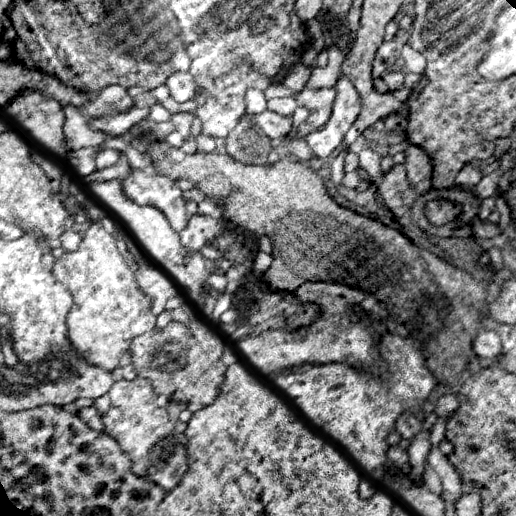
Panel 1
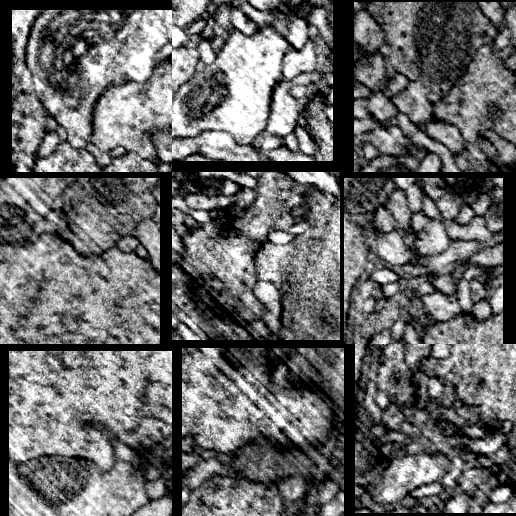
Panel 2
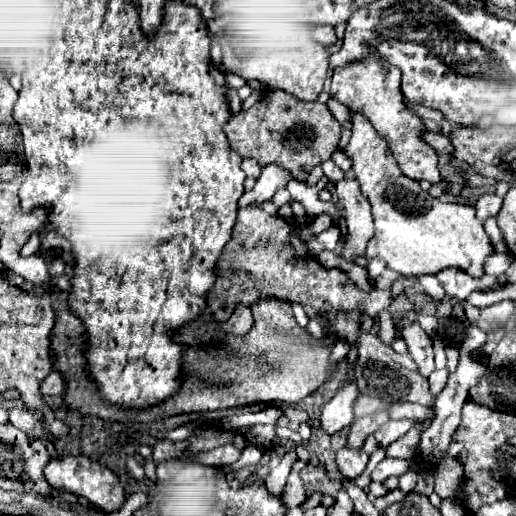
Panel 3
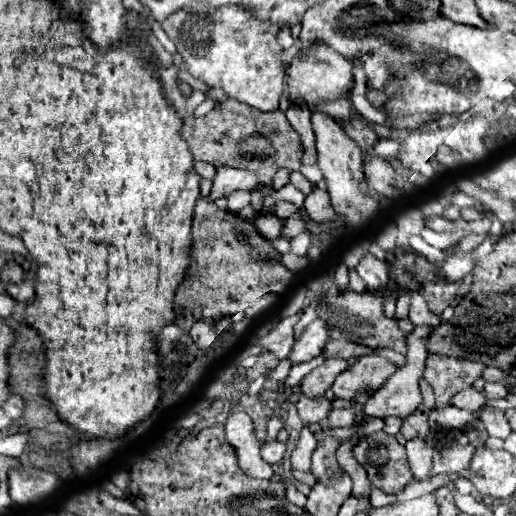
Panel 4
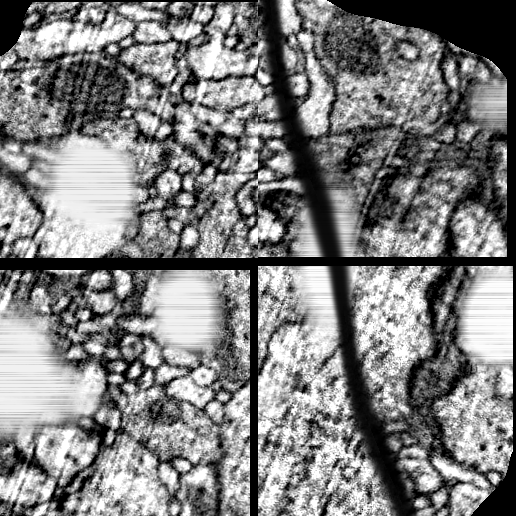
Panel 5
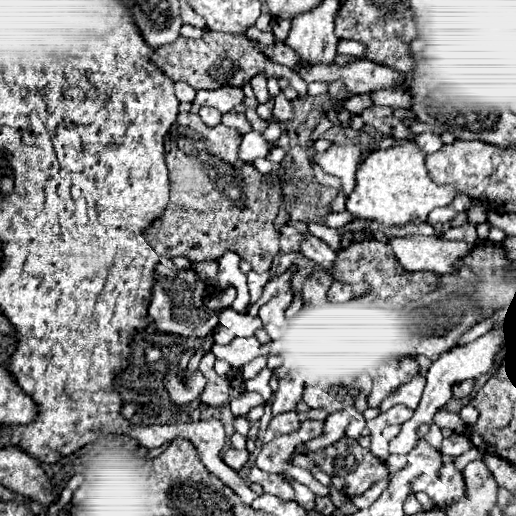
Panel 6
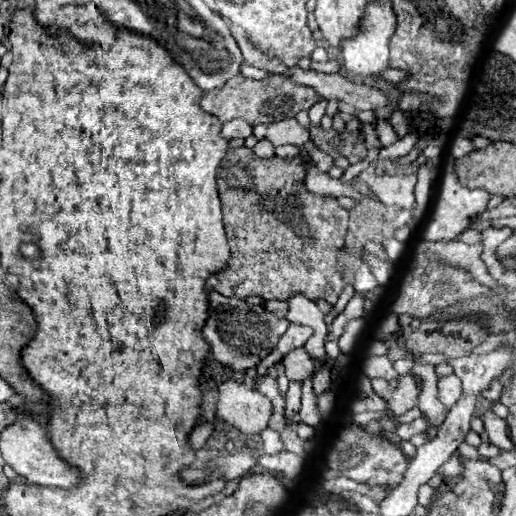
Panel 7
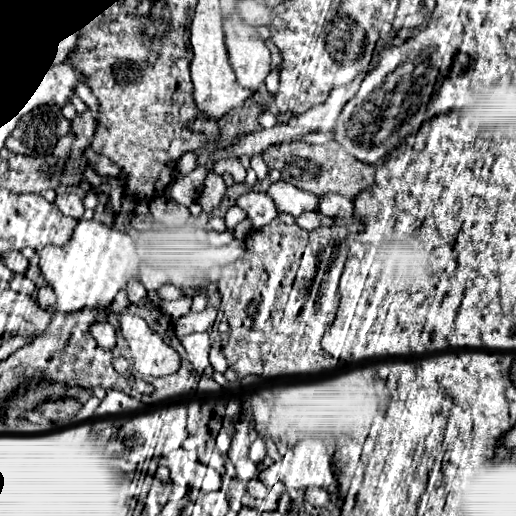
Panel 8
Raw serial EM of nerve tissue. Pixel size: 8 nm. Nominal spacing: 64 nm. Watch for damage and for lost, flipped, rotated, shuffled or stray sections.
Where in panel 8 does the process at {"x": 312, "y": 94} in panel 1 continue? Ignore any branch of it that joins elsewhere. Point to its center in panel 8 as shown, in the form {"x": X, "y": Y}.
{"x": 195, "y": 475}

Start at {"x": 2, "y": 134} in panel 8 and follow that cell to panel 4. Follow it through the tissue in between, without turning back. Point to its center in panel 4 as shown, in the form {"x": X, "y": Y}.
{"x": 441, "y": 66}

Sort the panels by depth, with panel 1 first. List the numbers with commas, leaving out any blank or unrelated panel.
1, 2, 3, 4, 5, 6, 7, 8

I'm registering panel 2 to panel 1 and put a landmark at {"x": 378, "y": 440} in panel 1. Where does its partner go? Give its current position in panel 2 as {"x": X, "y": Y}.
{"x": 166, "y": 425}

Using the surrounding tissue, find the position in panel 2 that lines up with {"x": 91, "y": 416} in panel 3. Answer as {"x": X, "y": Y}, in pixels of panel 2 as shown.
{"x": 334, "y": 472}

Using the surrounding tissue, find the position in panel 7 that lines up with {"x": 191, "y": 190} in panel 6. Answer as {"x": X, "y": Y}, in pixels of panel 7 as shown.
{"x": 248, "y": 224}

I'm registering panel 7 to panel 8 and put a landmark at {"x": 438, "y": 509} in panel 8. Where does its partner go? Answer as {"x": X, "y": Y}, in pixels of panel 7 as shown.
{"x": 94, "y": 466}

